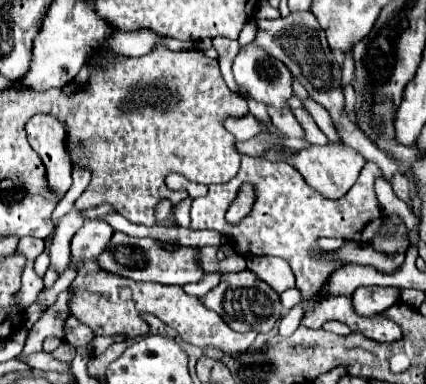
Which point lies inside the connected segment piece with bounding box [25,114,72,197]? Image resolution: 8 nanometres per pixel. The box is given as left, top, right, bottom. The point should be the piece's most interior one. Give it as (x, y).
(46, 136)

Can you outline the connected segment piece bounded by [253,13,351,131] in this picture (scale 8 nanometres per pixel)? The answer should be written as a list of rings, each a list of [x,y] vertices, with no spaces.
[[[291,13],[287,17],[281,19],[255,19],[257,23],[257,37],[255,37],[255,45],[267,49],[267,53],[275,59],[281,59],[291,73],[295,75],[295,79],[309,91],[309,95],[323,105],[333,121],[335,127],[341,131],[343,125],[351,123],[347,113],[345,113],[345,99],[343,99],[343,91],[341,91],[341,67],[335,61],[327,39],[325,39],[325,31],[319,27],[315,15],[311,13]]]

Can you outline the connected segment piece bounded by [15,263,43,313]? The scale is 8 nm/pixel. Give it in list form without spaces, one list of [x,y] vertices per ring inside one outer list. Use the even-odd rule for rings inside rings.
[[[27,263],[23,269],[23,275],[21,275],[21,291],[19,291],[19,295],[15,295],[17,311],[23,313],[29,305],[33,305],[37,295],[41,293],[41,289],[43,289],[43,279],[35,275],[33,263]]]

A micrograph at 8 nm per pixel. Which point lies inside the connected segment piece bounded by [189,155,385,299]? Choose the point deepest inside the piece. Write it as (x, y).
(287, 216)

